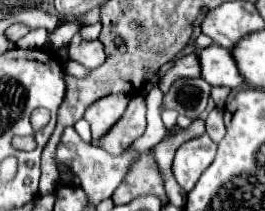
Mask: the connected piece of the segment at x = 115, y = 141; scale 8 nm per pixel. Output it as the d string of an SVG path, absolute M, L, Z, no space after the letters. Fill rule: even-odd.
M143 94L133 96L121 122L117 122L117 126L113 126L113 130L109 130L105 140L101 138L101 142L93 142L93 144L105 148L109 154L121 154L133 140L143 136L145 126L147 126L145 112L147 112L145 96Z

